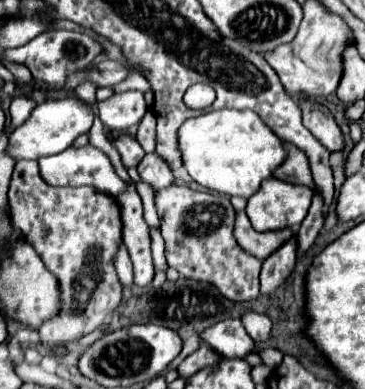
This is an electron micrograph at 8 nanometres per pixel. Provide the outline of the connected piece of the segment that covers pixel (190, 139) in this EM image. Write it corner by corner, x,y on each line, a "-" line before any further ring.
208,111
198,117
186,119
178,129
178,149
182,153
182,165
188,175
210,191
224,195
250,197
258,191
264,179
272,177
272,171
282,165
286,151
282,141
254,115
254,111

